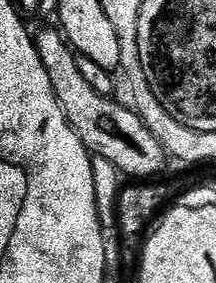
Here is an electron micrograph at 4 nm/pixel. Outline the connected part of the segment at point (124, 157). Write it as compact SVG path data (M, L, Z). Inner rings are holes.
M62 29L43 30L40 34L34 35L35 47L41 56L41 64L45 64L45 72L49 72L49 84L53 84L53 92L57 96L57 100L61 104L61 108L65 112L65 116L69 120L71 127L77 132L77 136L84 144L87 145L88 151L92 155L109 160L109 164L113 164L120 175L130 177L135 180L151 180L163 170L163 165L169 162L169 155L163 149L157 137L153 136L139 114L135 112L130 105L122 106L119 102L114 102L114 97L98 94L91 87L89 80L85 80L85 76L81 76L81 68L77 68L77 55L71 48L71 43L67 41Z

